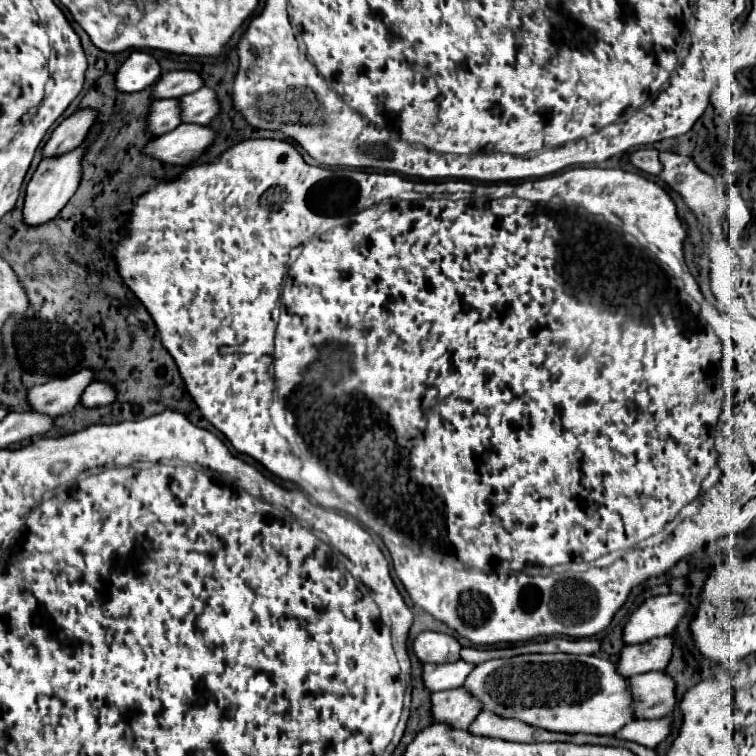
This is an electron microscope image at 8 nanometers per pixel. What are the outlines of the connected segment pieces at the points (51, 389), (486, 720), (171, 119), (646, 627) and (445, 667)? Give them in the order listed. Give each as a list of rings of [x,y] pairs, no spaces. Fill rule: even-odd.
[[[82,369],[64,379],[52,379],[44,385],[36,385],[28,391],[28,405],[32,411],[44,413],[48,417],[66,415],[80,401],[82,391],[92,381],[94,373],[90,369]]]
[[[482,711],[472,725],[468,727],[472,735],[480,737],[496,737],[496,739],[506,739],[506,741],[520,741],[520,743],[554,743],[554,741],[566,741],[572,743],[572,737],[566,733],[552,733],[546,729],[536,729],[530,727],[522,721],[516,719],[504,719],[498,717],[490,711]]]
[[[160,99],[160,101],[154,101],[152,103],[152,113],[148,113],[148,133],[152,135],[162,135],[174,127],[180,125],[178,117],[180,117],[180,111],[178,111],[178,101],[176,99]]]
[[[660,595],[646,599],[628,619],[622,641],[626,645],[644,643],[654,637],[670,635],[684,617],[688,603],[680,595]]]
[[[456,661],[456,663],[442,663],[442,665],[430,665],[426,663],[422,669],[422,681],[428,691],[446,691],[456,689],[464,685],[464,679],[474,669],[472,663]]]

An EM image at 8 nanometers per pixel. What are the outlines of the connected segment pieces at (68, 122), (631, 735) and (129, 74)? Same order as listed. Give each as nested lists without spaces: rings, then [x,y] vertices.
[[[84,109],[84,111],[76,111],[72,117],[64,119],[50,135],[50,139],[46,141],[44,149],[42,149],[42,157],[60,157],[62,153],[70,153],[70,149],[76,149],[88,135],[92,121],[94,121],[96,113]]]
[[[636,719],[636,721],[630,721],[628,725],[624,725],[624,729],[620,729],[614,737],[624,739],[624,741],[634,741],[638,745],[654,749],[662,739],[666,739],[668,733],[670,733],[668,719],[658,719],[658,721]]]
[[[134,51],[130,57],[122,63],[122,67],[116,71],[116,91],[120,93],[136,93],[156,83],[160,77],[160,65],[158,61],[144,51]]]

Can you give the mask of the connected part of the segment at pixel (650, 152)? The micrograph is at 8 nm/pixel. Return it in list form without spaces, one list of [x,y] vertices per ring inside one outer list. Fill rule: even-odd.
[[[638,149],[638,151],[630,153],[630,163],[634,167],[638,167],[640,171],[650,173],[650,175],[658,175],[662,169],[656,149]]]

